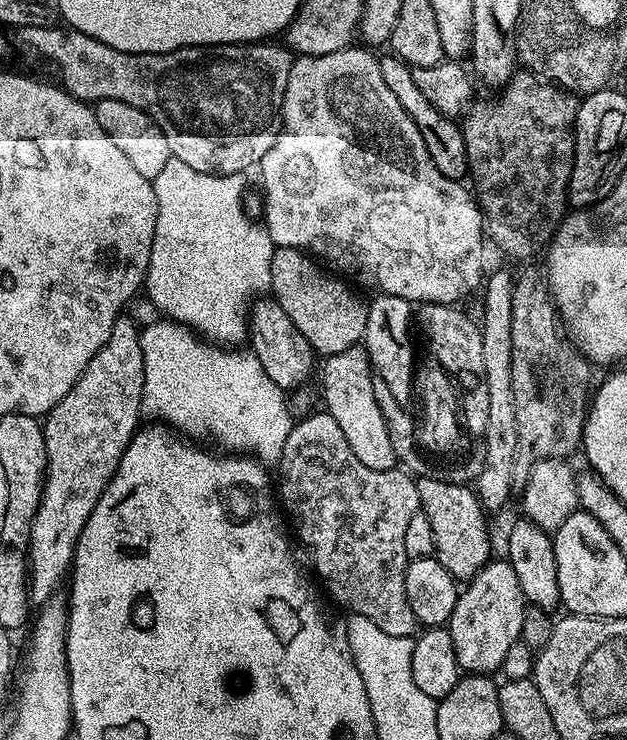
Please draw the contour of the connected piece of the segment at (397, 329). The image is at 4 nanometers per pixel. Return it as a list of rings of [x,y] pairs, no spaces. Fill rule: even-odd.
[[[380,294],[375,299],[368,304],[362,347],[368,351],[373,373],[382,387],[390,390],[394,402],[407,405],[414,396],[414,352],[412,356],[412,336],[408,333],[408,327],[414,324],[414,308],[402,298]]]

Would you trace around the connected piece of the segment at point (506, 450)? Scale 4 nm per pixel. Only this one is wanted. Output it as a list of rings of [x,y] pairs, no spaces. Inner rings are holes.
[[[500,268],[496,273],[487,277],[486,283],[483,285],[484,292],[484,320],[479,321],[480,333],[482,334],[482,362],[485,363],[482,382],[487,386],[487,426],[484,431],[484,445],[486,452],[481,455],[480,465],[477,471],[477,478],[474,482],[477,496],[485,511],[500,509],[508,500],[514,482],[514,470],[516,468],[516,460],[519,457],[518,442],[518,422],[515,421],[515,401],[514,390],[511,389],[513,381],[512,372],[512,350],[513,342],[510,339],[510,326],[512,322],[512,311],[514,310],[514,302],[512,301],[512,285],[514,283],[513,273],[508,273],[506,269]]]

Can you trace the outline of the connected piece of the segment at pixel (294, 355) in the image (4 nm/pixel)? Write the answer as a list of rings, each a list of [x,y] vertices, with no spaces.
[[[260,298],[251,305],[248,318],[248,330],[250,333],[250,351],[262,364],[264,370],[272,382],[285,390],[300,388],[312,376],[312,367],[318,364],[316,351],[302,338],[298,326],[290,322],[290,314],[282,310],[275,299]]]

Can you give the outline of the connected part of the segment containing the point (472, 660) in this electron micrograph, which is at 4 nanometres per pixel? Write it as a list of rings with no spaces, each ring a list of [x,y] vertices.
[[[489,559],[488,565],[473,580],[467,581],[446,625],[450,638],[454,638],[454,654],[458,654],[458,666],[464,674],[499,673],[510,646],[520,639],[526,601],[518,574],[514,574],[514,566],[510,566],[507,559],[496,559]]]

